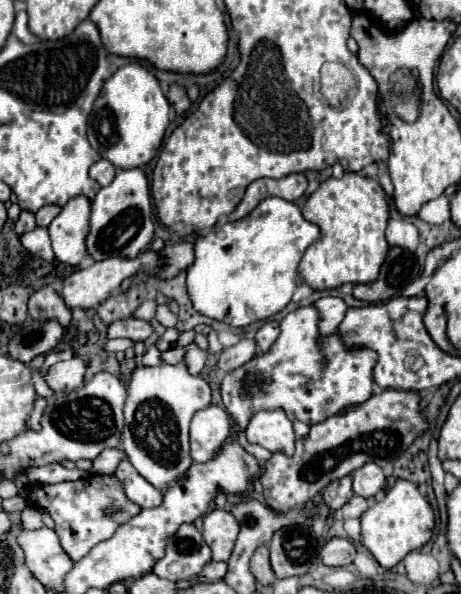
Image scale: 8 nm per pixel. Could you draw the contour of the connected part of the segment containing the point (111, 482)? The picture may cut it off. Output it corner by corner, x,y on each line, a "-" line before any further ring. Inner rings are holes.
90,475
88,479
66,481
56,485
30,485
28,503
50,513
50,517
56,523
54,531
60,537
60,545
70,555
72,561
80,561
84,555
88,555
88,551
94,545
110,539
122,523
140,513
140,507
128,501
120,481
114,475
-
110,507
126,513
122,515
122,521
108,521
108,515
104,513

